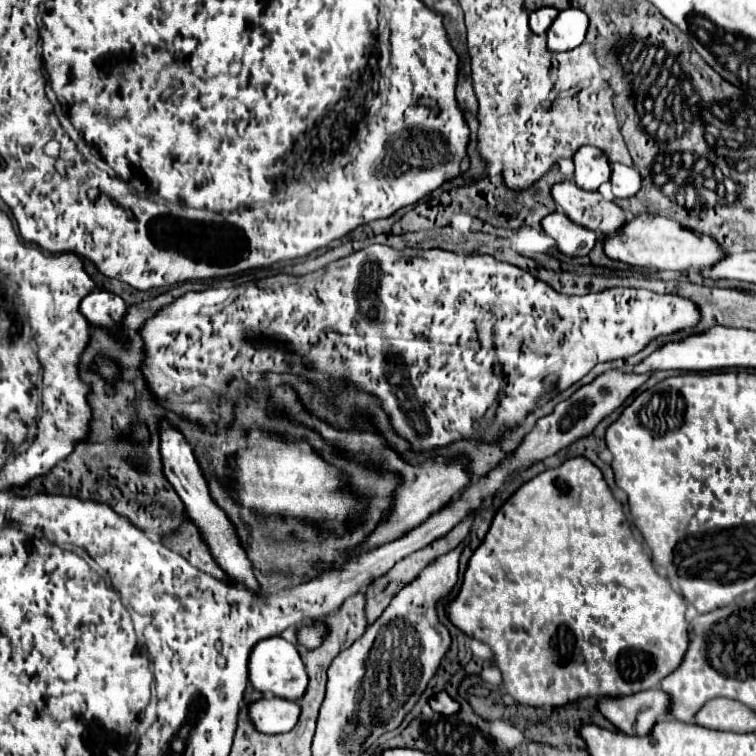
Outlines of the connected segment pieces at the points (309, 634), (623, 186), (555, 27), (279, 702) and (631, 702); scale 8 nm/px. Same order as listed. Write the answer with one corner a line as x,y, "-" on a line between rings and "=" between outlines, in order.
311,622
311,624
297,630
297,644
303,644
305,648
315,648
317,644
321,644
323,634
325,634
325,624
=
613,164
611,166
611,186
613,186
613,194
617,198
629,198
635,196
641,188
641,176
635,168
625,166
625,164
=
561,10
547,32
547,44
553,52
567,52
585,40
589,18
583,10
=
261,698
253,704
253,708
249,708
249,712
259,732
281,734
295,728
301,706
285,698
=
661,688
599,700
599,710
603,712
603,716
629,736
647,736
657,718
661,714
669,714
669,708
671,698

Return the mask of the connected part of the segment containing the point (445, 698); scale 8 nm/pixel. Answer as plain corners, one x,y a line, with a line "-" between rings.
439,692
437,696
433,696
433,698
429,700
429,704
431,704
431,708
433,708
435,712
445,714
445,716
457,714
457,712
461,710
461,706
459,706
447,692

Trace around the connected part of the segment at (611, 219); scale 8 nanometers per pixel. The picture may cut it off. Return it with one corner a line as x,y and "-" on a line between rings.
561,182
553,186
551,194
569,220
597,234
611,234
623,224
623,210
599,192
581,190
575,182

